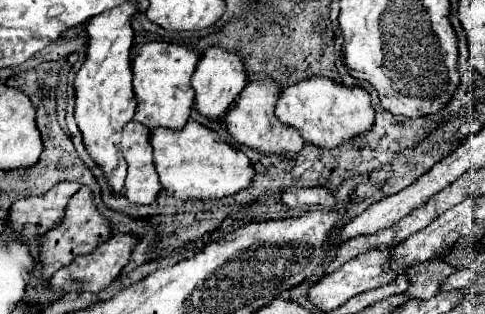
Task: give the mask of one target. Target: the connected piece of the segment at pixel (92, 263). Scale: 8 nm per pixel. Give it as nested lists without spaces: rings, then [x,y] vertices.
[[[117,233],[117,235],[109,237],[105,243],[101,243],[97,249],[93,249],[89,255],[79,255],[77,259],[73,259],[73,263],[69,267],[59,269],[51,277],[51,287],[65,289],[67,293],[69,291],[91,291],[91,293],[101,291],[121,273],[121,269],[127,265],[131,251],[135,249],[137,243],[139,243],[139,239],[133,233]]]

